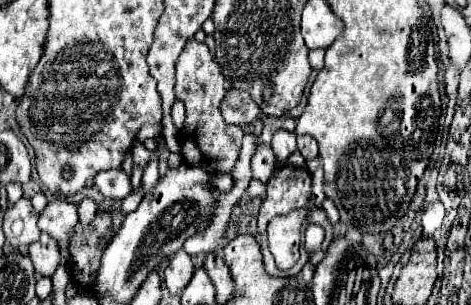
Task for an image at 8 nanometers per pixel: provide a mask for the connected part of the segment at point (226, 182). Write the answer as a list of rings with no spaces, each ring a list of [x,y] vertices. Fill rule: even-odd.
[[[210,175],[210,183],[222,193],[227,193],[233,188],[233,180],[229,175]]]

